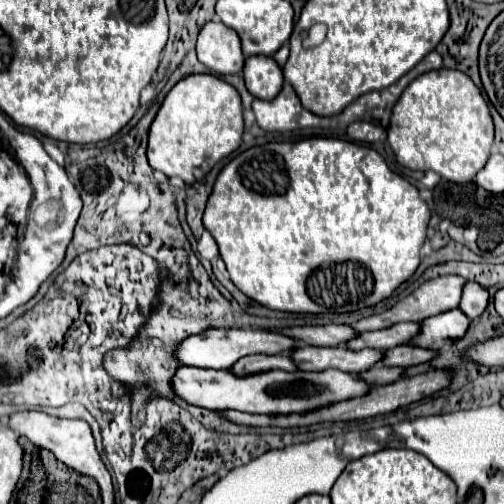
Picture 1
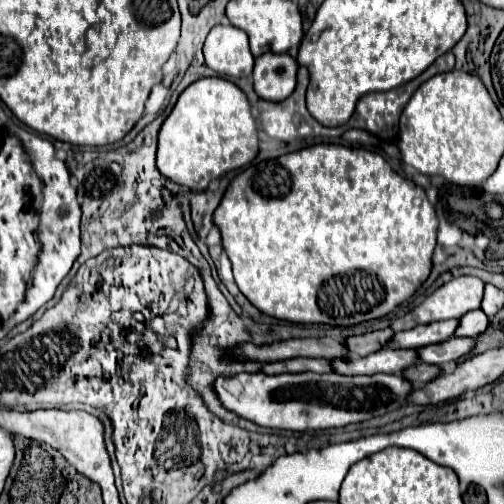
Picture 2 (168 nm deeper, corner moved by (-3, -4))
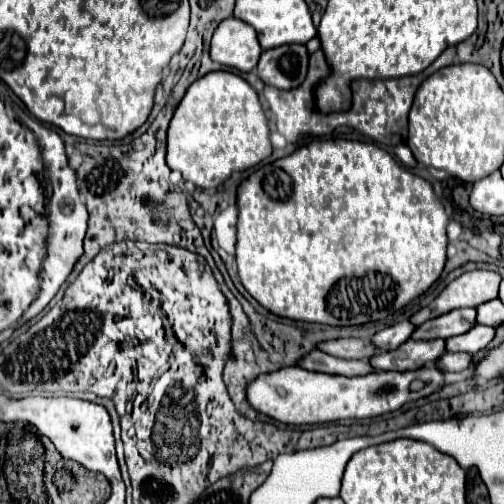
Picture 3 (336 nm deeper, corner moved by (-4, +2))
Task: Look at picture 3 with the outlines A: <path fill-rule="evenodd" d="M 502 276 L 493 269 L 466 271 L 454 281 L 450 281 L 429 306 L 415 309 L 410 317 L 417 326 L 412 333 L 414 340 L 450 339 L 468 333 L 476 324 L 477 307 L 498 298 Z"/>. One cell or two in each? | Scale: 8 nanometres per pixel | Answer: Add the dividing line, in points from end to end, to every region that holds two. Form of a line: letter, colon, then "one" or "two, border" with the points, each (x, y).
A: two, border (476, 308), (455, 308), (417, 326)

